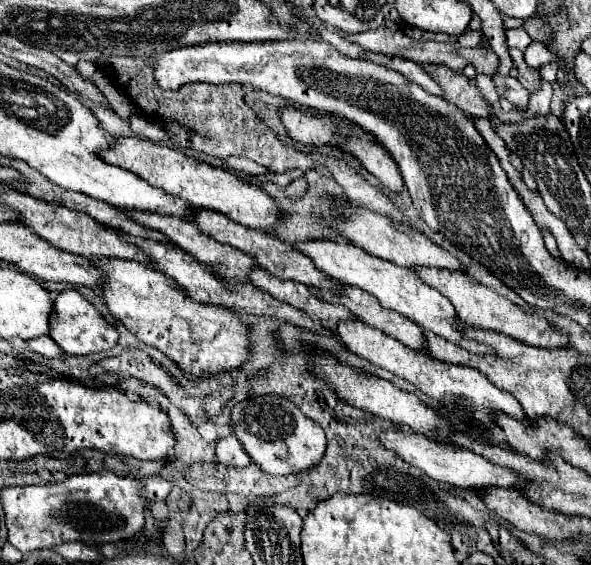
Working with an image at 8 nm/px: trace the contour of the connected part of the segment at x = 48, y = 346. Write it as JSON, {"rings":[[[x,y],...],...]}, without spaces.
{"rings":[[[49,335],[31,339],[31,341],[27,341],[27,343],[29,343],[29,347],[31,347],[35,353],[39,353],[39,355],[43,355],[43,357],[47,357],[47,359],[51,359],[51,357],[63,357],[63,351],[59,349],[59,345],[55,345],[55,341],[51,341]]]}

